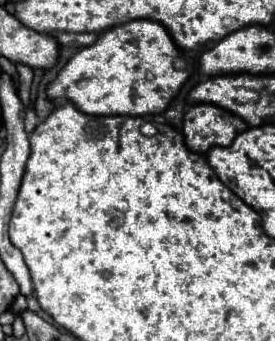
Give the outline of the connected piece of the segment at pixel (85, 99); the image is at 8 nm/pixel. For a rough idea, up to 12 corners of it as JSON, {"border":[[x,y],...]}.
{"border":[[154,20],[80,48],[46,86],[92,116],[162,112],[188,72]]}

